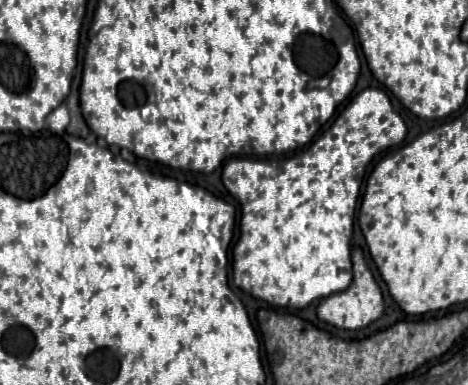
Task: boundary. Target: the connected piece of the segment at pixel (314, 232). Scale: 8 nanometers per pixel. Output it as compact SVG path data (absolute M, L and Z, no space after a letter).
M366 88L366 90L358 92L350 100L350 104L338 114L338 118L332 122L332 126L316 142L312 142L308 148L304 148L302 152L298 152L294 156L288 156L288 158L234 157L232 160L228 160L222 167L222 182L229 193L240 202L240 208L242 208L240 236L238 236L238 242L234 244L234 250L232 250L232 278L234 278L234 284L238 288L242 288L244 292L252 294L252 296L256 296L260 300L266 300L272 306L290 306L290 308L304 308L304 306L308 306L314 300L320 300L320 298L326 298L330 294L336 294L336 292L346 290L353 279L352 262L350 262L350 238L352 238L355 220L354 214L356 212L361 182L362 178L364 178L364 172L366 172L366 166L370 164L370 160L378 152L384 152L390 146L400 144L404 138L406 138L406 124L392 110L392 104L390 104L388 94L384 90L378 90L378 88Z

